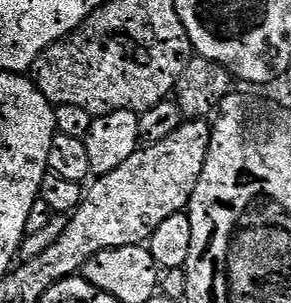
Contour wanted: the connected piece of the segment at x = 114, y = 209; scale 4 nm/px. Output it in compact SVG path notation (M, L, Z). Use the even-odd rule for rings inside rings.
M187 121L182 125L184 127L164 137L159 155L147 155L138 162L135 159L125 161L125 165L117 165L117 169L113 169L113 173L100 182L103 183L99 187L100 195L91 199L91 211L99 215L95 223L96 248L138 247L146 244L165 217L176 217L188 210L191 194L207 159L211 127L203 121Z

